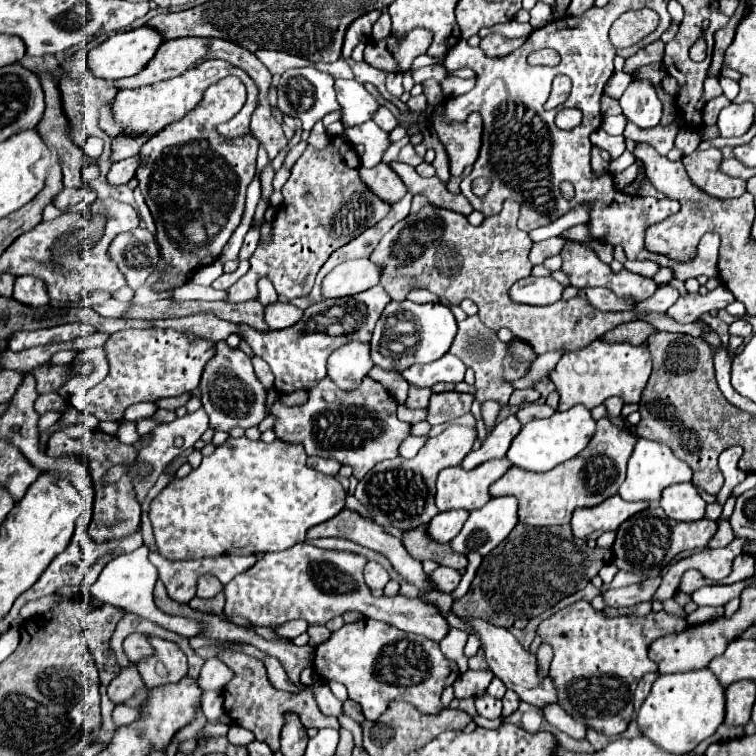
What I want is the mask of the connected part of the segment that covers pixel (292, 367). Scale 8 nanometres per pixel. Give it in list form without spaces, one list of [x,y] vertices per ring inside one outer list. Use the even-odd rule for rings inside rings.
[[[375,285],[359,295],[319,301],[305,309],[301,321],[287,329],[279,331],[259,331],[249,325],[237,325],[243,339],[249,343],[255,355],[265,359],[275,375],[275,391],[281,395],[289,389],[305,389],[309,391],[315,387],[323,377],[327,377],[327,357],[349,341],[369,343],[375,323],[379,321],[383,309],[391,303],[389,295],[383,291],[381,285]],[[329,327],[341,327],[341,335],[329,335]]]

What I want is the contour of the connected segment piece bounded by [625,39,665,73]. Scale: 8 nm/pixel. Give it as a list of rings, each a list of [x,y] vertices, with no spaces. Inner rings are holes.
[[[659,39],[651,45],[647,45],[645,49],[641,49],[637,55],[629,57],[625,61],[625,71],[627,73],[633,73],[637,67],[643,67],[643,65],[649,65],[649,63],[655,63],[655,61],[661,61],[663,59],[663,49],[665,49],[665,43]]]

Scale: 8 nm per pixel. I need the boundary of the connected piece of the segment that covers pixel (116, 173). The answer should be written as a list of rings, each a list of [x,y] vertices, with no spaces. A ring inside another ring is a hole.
[[[129,157],[129,159],[117,161],[117,163],[113,164],[111,167],[111,171],[107,173],[109,183],[113,183],[113,185],[127,183],[127,181],[129,181],[129,179],[135,175],[137,163],[139,163],[139,157]]]

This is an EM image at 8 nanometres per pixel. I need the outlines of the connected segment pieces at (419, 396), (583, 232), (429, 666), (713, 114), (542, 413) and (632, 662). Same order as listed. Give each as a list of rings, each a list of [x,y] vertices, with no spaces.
[[[411,385],[411,387],[409,387],[407,405],[411,405],[411,407],[427,407],[429,397],[431,397],[431,389],[429,389],[429,387],[417,387],[417,385]]]
[[[585,224],[575,225],[575,227],[567,229],[561,237],[577,242],[590,242],[593,240]]]
[[[361,619],[355,623],[345,623],[339,631],[331,633],[331,637],[315,649],[313,669],[325,681],[343,683],[347,687],[351,699],[361,705],[367,721],[377,721],[377,717],[381,717],[385,713],[385,709],[389,707],[391,701],[411,703],[421,713],[439,713],[443,709],[439,697],[441,697],[443,689],[447,687],[447,681],[453,675],[457,675],[455,663],[451,663],[443,657],[443,653],[439,651],[439,643],[435,643],[427,637],[415,635],[415,633],[401,631],[385,621],[375,621],[375,619]]]
[[[719,95],[719,97],[711,99],[711,101],[707,101],[707,103],[705,103],[705,107],[703,107],[703,111],[701,111],[703,125],[715,125],[719,111],[721,111],[723,107],[727,107],[729,103],[731,103],[731,101],[729,101],[725,95]]]
[[[531,403],[531,405],[521,407],[521,409],[515,413],[515,417],[517,417],[519,421],[523,421],[523,425],[525,425],[525,423],[529,423],[529,421],[535,421],[535,419],[541,419],[541,417],[549,417],[549,415],[553,415],[553,413],[555,413],[555,409],[551,409],[549,405]]]
[[[577,601],[557,611],[537,627],[541,641],[549,643],[555,653],[549,675],[557,689],[557,705],[597,733],[619,735],[635,713],[633,693],[639,679],[649,671],[657,671],[657,665],[647,655],[649,645],[659,637],[685,629],[685,619],[667,615],[665,611],[653,611],[645,617],[623,615],[607,619],[591,609],[589,601]]]

